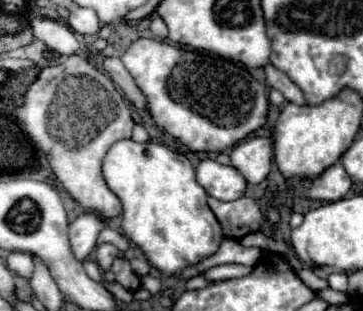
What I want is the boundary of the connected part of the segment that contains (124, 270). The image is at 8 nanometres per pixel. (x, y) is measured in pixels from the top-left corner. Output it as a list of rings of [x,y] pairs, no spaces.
[[[117,257],[117,259],[113,261],[111,271],[113,271],[113,275],[115,275],[115,281],[121,283],[127,291],[137,291],[137,289],[139,289],[139,285],[141,285],[141,283],[139,283],[139,277],[131,271],[127,259]]]

